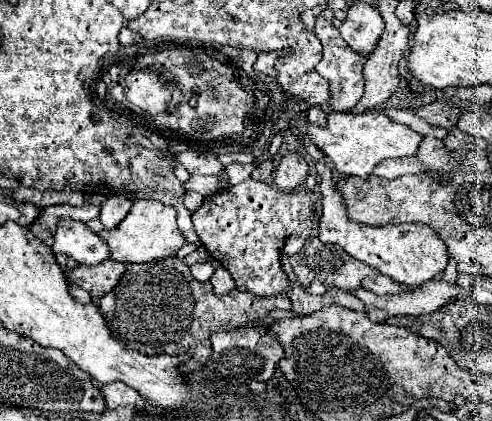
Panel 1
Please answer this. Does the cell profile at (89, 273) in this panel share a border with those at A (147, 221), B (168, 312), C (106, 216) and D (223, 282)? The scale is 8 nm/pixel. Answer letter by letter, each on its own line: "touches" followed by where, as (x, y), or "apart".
A: touches (118, 260)
B: touches (115, 285)
C: apart
D: apart

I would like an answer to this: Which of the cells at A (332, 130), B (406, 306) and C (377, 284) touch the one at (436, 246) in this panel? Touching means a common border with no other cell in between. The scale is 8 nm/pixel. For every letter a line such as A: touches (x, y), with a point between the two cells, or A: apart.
A: touches (314, 145)
B: touches (425, 281)
C: touches (394, 280)

